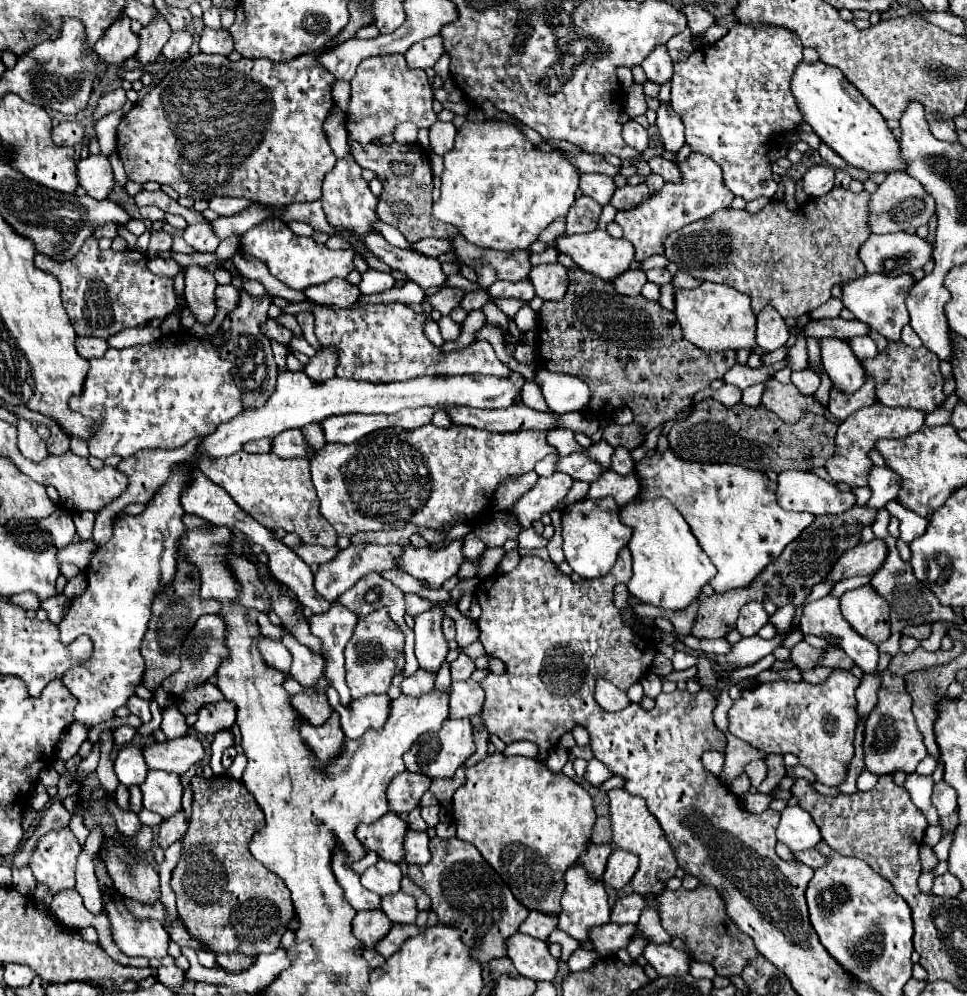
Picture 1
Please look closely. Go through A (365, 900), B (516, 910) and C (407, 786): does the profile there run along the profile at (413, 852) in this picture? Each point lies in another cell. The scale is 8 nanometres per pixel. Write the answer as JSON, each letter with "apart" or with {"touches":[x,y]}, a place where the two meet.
{"A":"apart","B":{"touches":[430,856]},"C":"apart"}

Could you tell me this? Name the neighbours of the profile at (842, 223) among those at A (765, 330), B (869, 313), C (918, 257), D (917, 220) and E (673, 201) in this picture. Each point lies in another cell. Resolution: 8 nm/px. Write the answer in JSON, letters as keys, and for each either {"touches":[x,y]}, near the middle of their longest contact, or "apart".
{"A":{"touches":[773,307]},"B":{"touches":[854,279]},"C":{"touches":[859,256]},"D":{"touches":[869,215]},"E":{"touches":[689,224]}}

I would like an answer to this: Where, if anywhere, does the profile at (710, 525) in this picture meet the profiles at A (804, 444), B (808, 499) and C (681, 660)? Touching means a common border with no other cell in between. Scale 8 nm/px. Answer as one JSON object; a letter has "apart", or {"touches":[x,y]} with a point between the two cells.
{"A":{"touches":[681,457]},"B":{"touches":[790,510]},"C":"apart"}

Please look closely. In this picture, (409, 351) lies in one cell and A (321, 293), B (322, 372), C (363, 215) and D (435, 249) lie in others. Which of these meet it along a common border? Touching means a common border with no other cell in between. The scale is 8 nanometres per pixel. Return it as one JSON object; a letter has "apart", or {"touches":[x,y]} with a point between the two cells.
{"A":{"touches":[344,308]},"B":{"touches":[336,356]},"C":"apart","D":"apart"}

